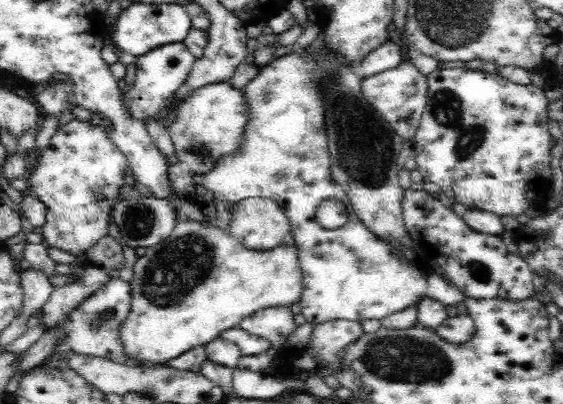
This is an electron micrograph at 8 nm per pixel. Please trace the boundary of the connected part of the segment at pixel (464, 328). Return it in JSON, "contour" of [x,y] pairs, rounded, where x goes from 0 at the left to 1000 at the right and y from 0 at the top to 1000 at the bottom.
{"contour":[[[815,777],[812,785],[796,785],[780,809],[755,809],[746,795],[737,795],[737,812],[742,817],[762,817],[780,839],[803,849],[805,854],[822,854],[837,834],[844,834],[844,797],[837,782]]]}

